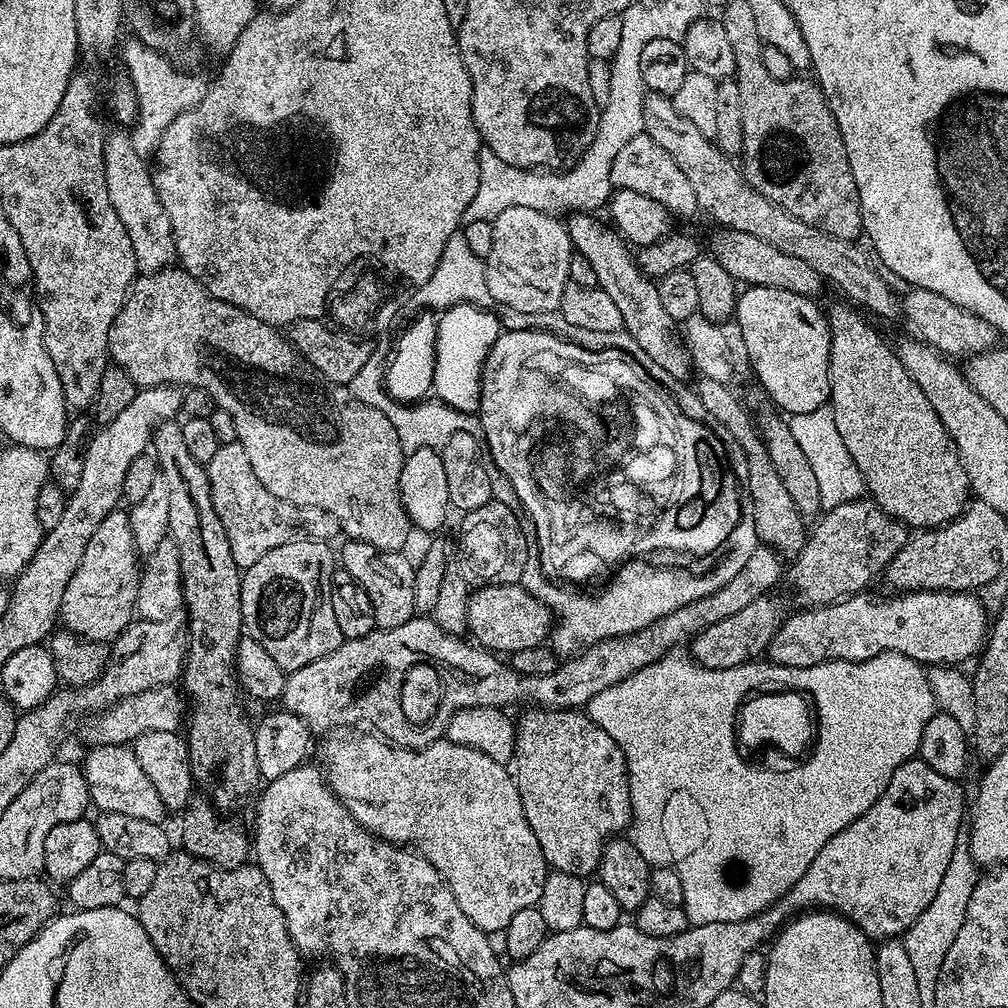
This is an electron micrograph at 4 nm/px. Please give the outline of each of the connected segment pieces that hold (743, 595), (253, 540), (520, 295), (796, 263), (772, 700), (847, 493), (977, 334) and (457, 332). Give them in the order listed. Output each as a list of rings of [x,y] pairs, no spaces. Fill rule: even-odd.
[[[760,546],[757,547],[758,550],[754,551],[748,558],[748,560],[743,561],[743,568],[734,578],[730,579],[728,584],[725,584],[723,587],[719,588],[716,591],[713,591],[711,594],[706,594],[703,595],[702,597],[699,597],[698,599],[695,599],[689,603],[685,603],[682,606],[676,607],[672,609],[669,613],[664,615],[664,617],[658,619],[654,623],[652,623],[649,626],[646,626],[636,632],[634,635],[624,635],[624,636],[616,636],[614,638],[610,639],[604,639],[604,641],[600,641],[599,643],[596,643],[586,650],[582,651],[577,655],[576,657],[573,657],[572,659],[569,660],[564,660],[559,663],[559,667],[557,670],[555,670],[553,673],[550,673],[546,676],[542,677],[525,677],[521,676],[519,673],[513,670],[512,667],[510,667],[505,661],[504,663],[500,662],[501,660],[494,652],[490,651],[489,649],[485,649],[483,647],[477,646],[477,645],[470,645],[462,640],[460,640],[456,636],[452,636],[452,632],[448,631],[447,629],[444,629],[442,633],[440,634],[440,664],[456,664],[456,668],[452,668],[452,672],[456,672],[456,676],[464,676],[464,680],[476,680],[476,696],[468,696],[468,688],[460,688],[460,706],[463,709],[463,711],[467,711],[469,708],[507,708],[506,706],[510,705],[513,701],[518,702],[520,700],[524,700],[527,698],[527,700],[530,702],[529,705],[537,705],[538,703],[541,704],[541,707],[544,708],[552,708],[552,709],[558,709],[558,708],[575,708],[575,709],[581,709],[582,707],[585,707],[586,705],[589,705],[591,703],[591,700],[598,695],[598,693],[601,693],[602,690],[608,689],[612,685],[616,685],[620,681],[624,681],[626,677],[632,676],[634,673],[636,673],[639,669],[645,668],[647,665],[653,664],[656,660],[660,660],[661,657],[664,655],[667,655],[670,651],[673,651],[675,648],[674,646],[684,642],[687,643],[692,637],[696,636],[697,633],[699,633],[702,629],[704,629],[708,625],[712,624],[720,624],[723,623],[724,621],[727,621],[727,618],[730,616],[730,614],[736,614],[740,610],[742,610],[743,607],[748,606],[750,602],[752,602],[754,599],[760,597],[760,596],[765,596],[768,593],[771,593],[773,590],[772,588],[777,584],[780,576],[781,578],[783,577],[784,574],[784,565],[782,566],[780,560],[781,557],[779,556],[779,553],[776,552],[775,549],[771,549],[767,546]]]
[[[239,442],[221,445],[206,465],[205,472],[208,493],[215,513],[222,522],[223,532],[230,542],[231,556],[237,568],[249,568],[270,550],[278,549],[304,535],[316,538],[324,534],[322,532],[326,528],[326,522],[323,519],[312,519],[313,515],[305,509],[279,500],[262,486],[246,458],[245,448]]]
[[[510,206],[492,221],[492,229],[494,242],[484,260],[484,277],[492,300],[533,318],[557,311],[570,284],[568,271],[574,255],[565,221],[530,206]]]
[[[733,228],[718,232],[712,240],[711,255],[722,264],[723,269],[736,282],[744,286],[790,290],[790,294],[809,298],[819,297],[822,277],[814,266],[810,266],[802,258],[794,258],[791,254],[782,254],[782,250],[770,246],[770,242],[762,242],[762,238],[754,238],[754,234],[746,234]]]
[[[764,680],[764,688],[762,686],[754,688],[754,702],[748,706],[744,718],[750,718],[750,722],[742,724],[744,742],[750,742],[750,744],[758,742],[762,738],[762,734],[752,734],[752,730],[766,726],[766,740],[770,738],[776,744],[780,744],[784,750],[784,756],[786,756],[786,752],[790,752],[792,758],[788,758],[788,760],[794,760],[794,768],[796,766],[800,768],[800,766],[806,766],[812,762],[812,758],[820,746],[820,738],[822,738],[822,718],[816,710],[814,690],[804,688],[804,686],[784,686],[782,696],[774,696],[774,688],[766,688],[766,680]]]
[[[825,406],[806,414],[792,416],[788,425],[798,446],[802,446],[802,454],[806,454],[810,467],[814,469],[818,494],[822,494],[822,505],[825,509],[837,508],[865,495],[864,479],[858,466],[854,466],[854,458],[850,458],[850,450],[846,450],[846,442],[842,442],[842,434],[838,434],[831,407]]]
[[[909,287],[903,293],[900,310],[905,317],[908,315],[909,322],[916,327],[916,334],[941,353],[954,352],[961,358],[967,358],[976,355],[977,352],[986,352],[989,348],[997,347],[998,333],[994,326],[990,326],[990,322],[970,314],[962,306],[954,306],[950,298],[934,294],[934,290]]]
[[[456,304],[445,309],[437,319],[433,391],[446,405],[460,412],[479,411],[485,360],[502,331],[502,325],[488,310],[479,305]]]

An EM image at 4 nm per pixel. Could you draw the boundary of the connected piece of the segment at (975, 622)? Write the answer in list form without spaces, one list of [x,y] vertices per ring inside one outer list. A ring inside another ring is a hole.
[[[906,592],[903,594],[892,594],[889,600],[871,600],[868,594],[857,594],[849,596],[847,600],[839,600],[836,604],[822,604],[809,607],[808,612],[800,612],[797,616],[788,619],[783,623],[780,631],[770,642],[766,653],[767,659],[778,666],[787,668],[809,668],[826,663],[827,660],[869,660],[883,652],[901,652],[903,656],[909,656],[911,660],[917,660],[922,666],[964,666],[971,656],[974,658],[981,655],[986,644],[986,637],[990,632],[990,616],[984,613],[984,608],[980,605],[979,595],[972,592]]]

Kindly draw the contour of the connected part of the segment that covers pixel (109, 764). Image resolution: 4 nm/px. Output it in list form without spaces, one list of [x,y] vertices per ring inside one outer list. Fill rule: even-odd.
[[[101,744],[89,752],[92,753],[82,763],[82,771],[89,787],[88,799],[95,807],[97,804],[100,812],[124,814],[130,818],[142,818],[146,822],[163,821],[166,809],[162,798],[158,798],[158,790],[150,786],[128,744]]]

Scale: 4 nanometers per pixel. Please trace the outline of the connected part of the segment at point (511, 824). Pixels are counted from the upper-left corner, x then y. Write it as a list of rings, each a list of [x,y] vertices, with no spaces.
[[[447,738],[435,740],[433,744],[428,744],[419,750],[397,746],[390,742],[385,746],[381,744],[376,747],[376,802],[350,798],[350,796],[342,794],[340,790],[334,790],[336,788],[334,782],[328,783],[327,786],[336,795],[337,800],[342,802],[343,811],[347,815],[353,816],[373,836],[387,840],[389,844],[407,846],[419,855],[426,857],[444,877],[444,881],[450,886],[450,890],[454,894],[454,898],[458,898],[458,907],[462,909],[462,914],[466,914],[466,918],[470,918],[470,922],[474,922],[474,926],[478,926],[489,934],[495,934],[495,932],[500,934],[510,926],[510,918],[514,918],[514,914],[519,914],[522,910],[539,905],[544,883],[548,881],[550,871],[550,865],[542,854],[542,846],[538,842],[538,838],[534,838],[534,830],[530,830],[530,822],[524,813],[522,798],[513,773],[509,769],[507,772],[504,768],[507,767],[501,761],[490,758],[480,748],[474,748],[471,744],[456,744]]]

